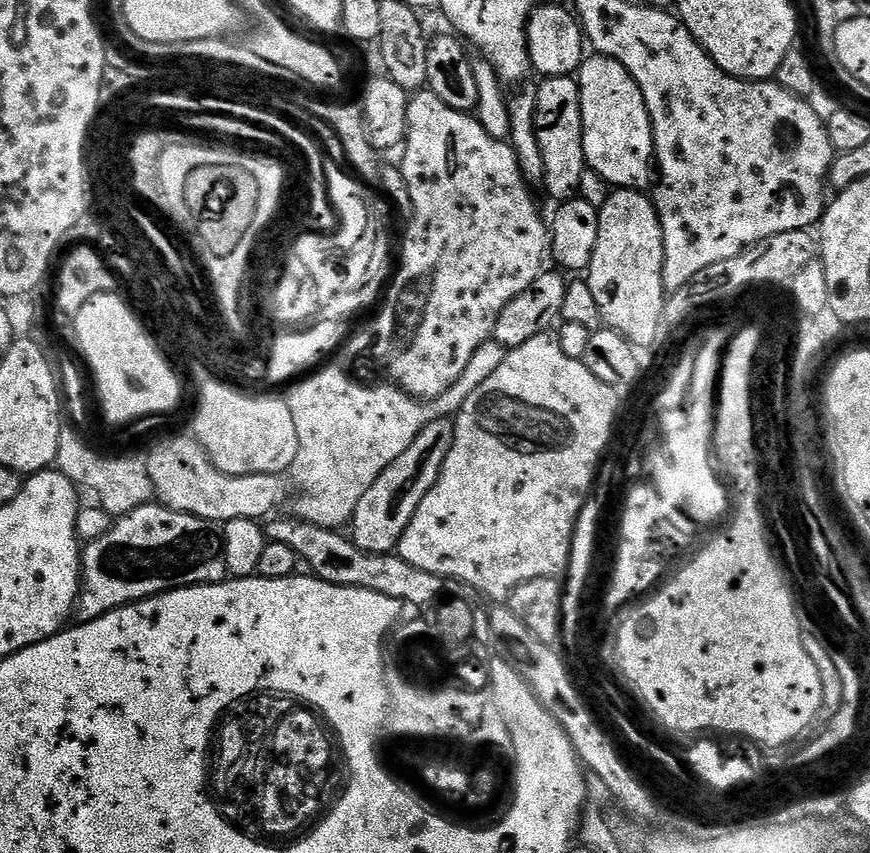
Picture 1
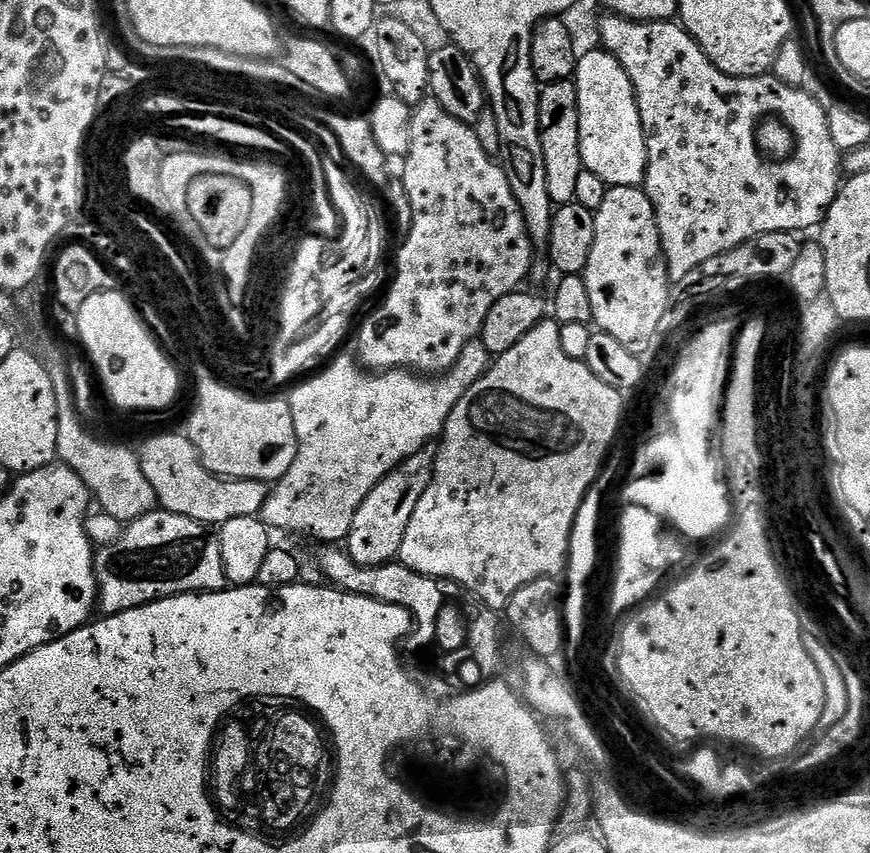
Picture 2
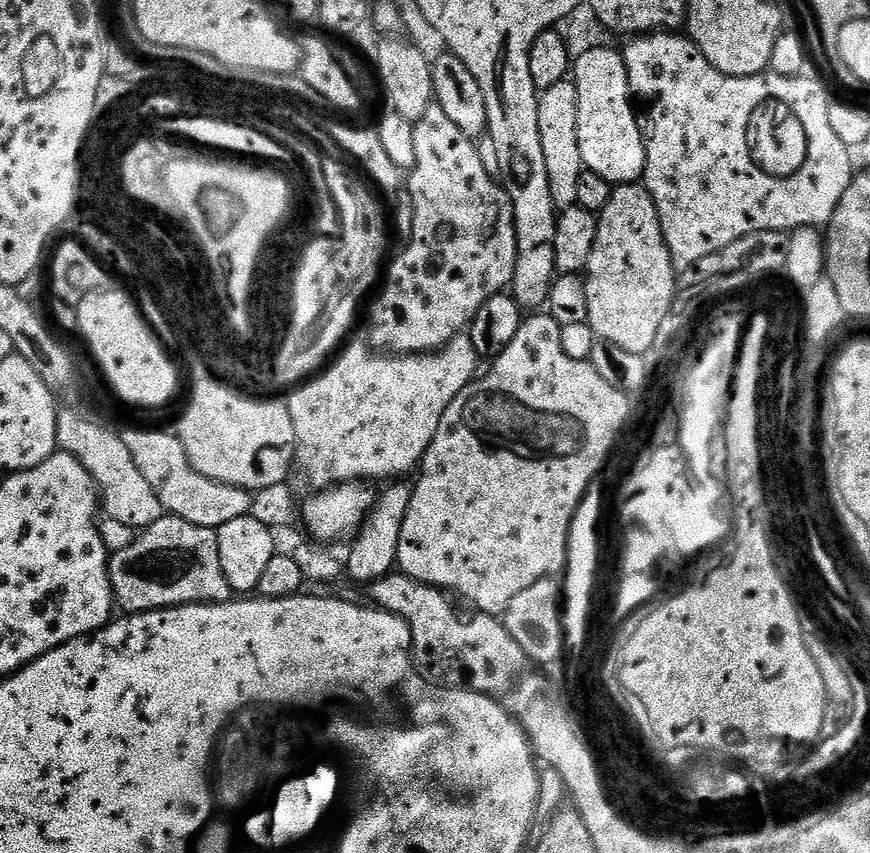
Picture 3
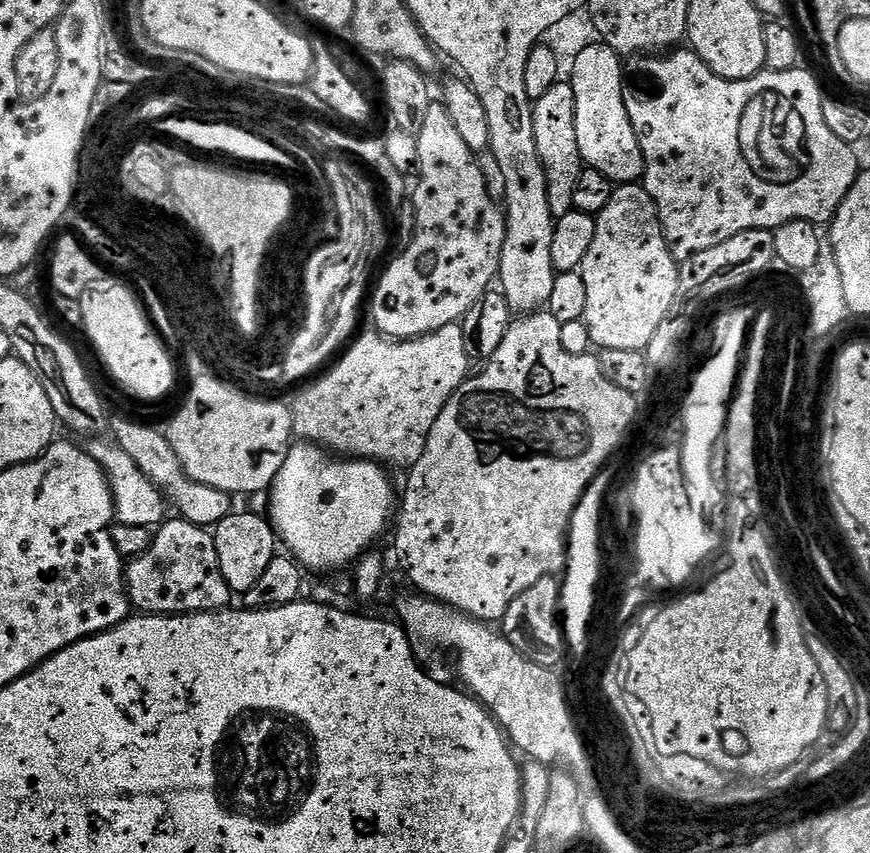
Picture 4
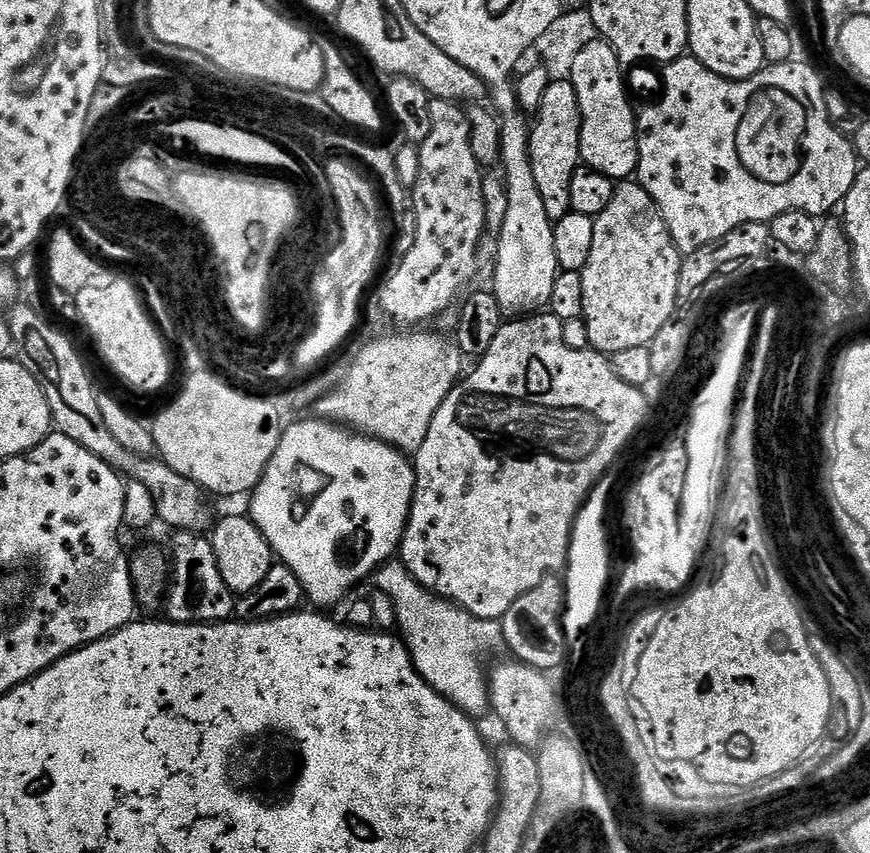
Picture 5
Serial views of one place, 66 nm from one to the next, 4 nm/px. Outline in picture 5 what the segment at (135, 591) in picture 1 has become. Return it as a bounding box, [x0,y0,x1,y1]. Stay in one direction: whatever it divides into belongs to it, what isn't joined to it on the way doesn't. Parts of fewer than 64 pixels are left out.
[166,532,237,624]

